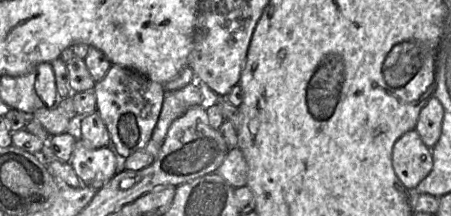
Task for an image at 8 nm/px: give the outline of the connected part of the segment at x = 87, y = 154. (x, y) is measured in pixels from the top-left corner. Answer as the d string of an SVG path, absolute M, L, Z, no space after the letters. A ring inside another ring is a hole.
M77 137L70 164L85 186L98 191L118 172L118 157L111 145L95 149Z

